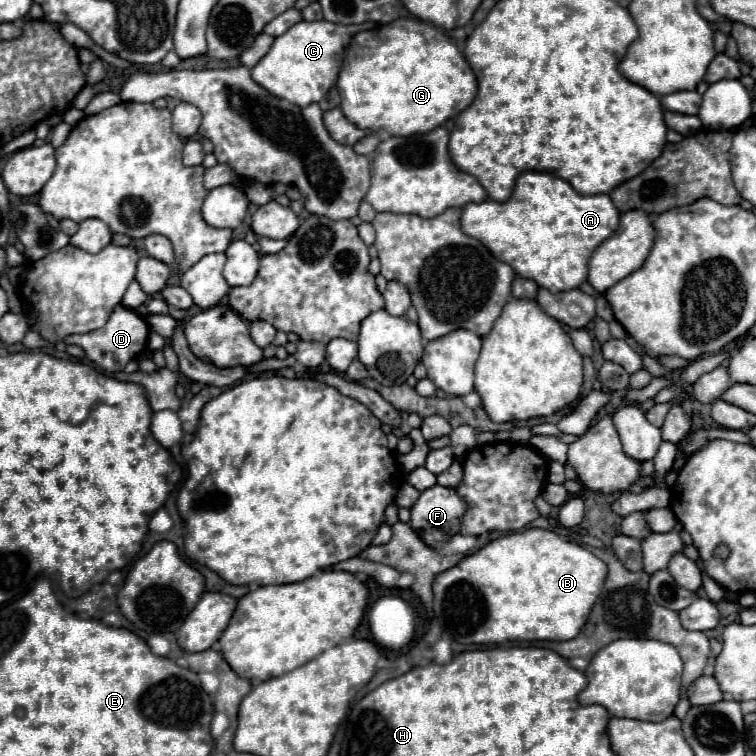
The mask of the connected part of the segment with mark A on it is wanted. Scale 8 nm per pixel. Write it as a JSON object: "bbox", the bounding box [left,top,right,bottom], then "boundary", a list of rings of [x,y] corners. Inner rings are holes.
{"bbox":[461,172,619,292],"boundary":[[[523,172],[507,202],[483,200],[463,206],[461,230],[487,246],[497,260],[511,264],[517,276],[535,280],[549,292],[565,292],[587,278],[589,256],[615,232],[619,216],[607,194],[583,196],[549,172]]]}

